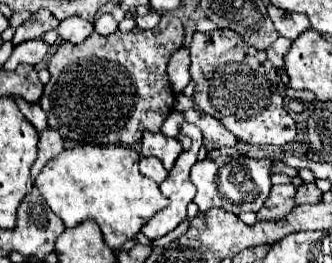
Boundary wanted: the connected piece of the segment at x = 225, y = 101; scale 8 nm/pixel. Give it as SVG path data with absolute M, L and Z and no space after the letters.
M227 28L195 32L191 40L191 80L195 82L193 108L215 116L223 126L247 144L283 146L295 138L295 120L277 90L279 78L265 52L247 46L239 34Z

